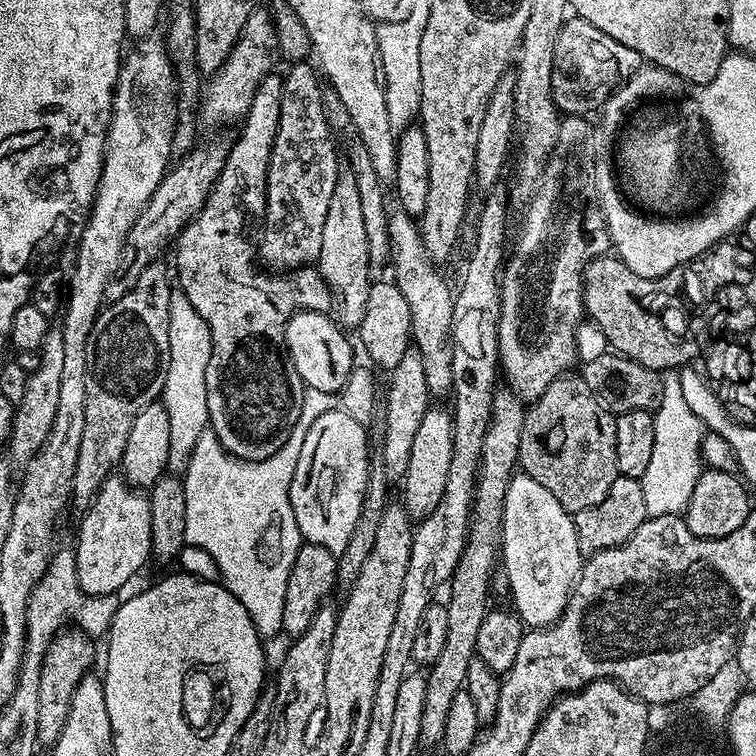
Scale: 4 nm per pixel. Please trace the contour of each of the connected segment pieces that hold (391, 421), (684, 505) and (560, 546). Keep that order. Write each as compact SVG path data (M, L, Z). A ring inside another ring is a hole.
M415 346L402 354L402 362L390 369L388 380L388 406L384 424L384 446L382 463L386 470L386 478L390 482L403 481L406 468L410 466L410 452L414 447L414 434L418 434L418 426L430 407L430 393L426 386L426 370L422 366L422 354Z
M661 372L660 381L662 398L660 405L654 410L654 451L646 466L646 474L639 481L642 494L646 494L646 510L649 516L683 516L688 509L690 494L694 494L694 486L698 486L702 471L700 447L706 429L682 395L680 372Z
M513 475L504 499L500 547L502 570L508 574L512 591L511 607L521 624L529 629L548 628L566 610L586 559L580 550L573 513L567 512L562 502L534 478Z

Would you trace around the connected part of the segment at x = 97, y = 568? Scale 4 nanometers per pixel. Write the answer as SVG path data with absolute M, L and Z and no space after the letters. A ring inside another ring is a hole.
M112 474L101 484L92 505L80 520L80 541L76 544L75 583L88 596L110 596L119 593L140 572L140 567L152 556L150 538L150 502L139 488L133 488L123 475Z

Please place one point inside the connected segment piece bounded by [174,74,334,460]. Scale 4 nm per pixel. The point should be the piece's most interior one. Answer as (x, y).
(254, 393)

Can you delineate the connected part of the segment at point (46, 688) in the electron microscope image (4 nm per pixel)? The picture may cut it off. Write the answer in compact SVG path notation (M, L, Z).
M64 630L55 636L44 655L44 665L40 671L40 681L36 687L38 701L38 737L39 743L45 746L55 744L62 734L62 726L66 726L70 714L70 698L74 698L74 690L78 682L89 671L88 668L96 660L96 648L93 637L79 630Z

